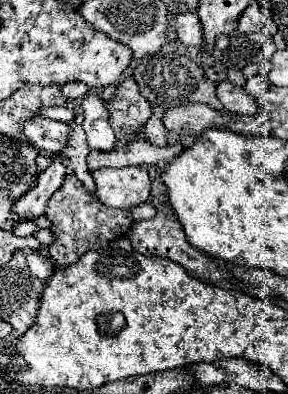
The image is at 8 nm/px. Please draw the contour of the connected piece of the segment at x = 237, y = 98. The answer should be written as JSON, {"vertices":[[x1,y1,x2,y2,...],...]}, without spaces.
{"vertices":[[230,81,218,83,218,99,224,103,224,107,230,113,240,113,240,115,256,115,258,113,256,99,250,97,242,87,232,85]]}

